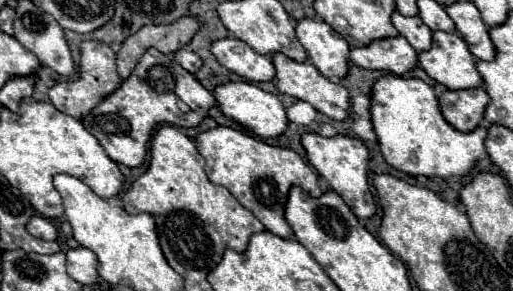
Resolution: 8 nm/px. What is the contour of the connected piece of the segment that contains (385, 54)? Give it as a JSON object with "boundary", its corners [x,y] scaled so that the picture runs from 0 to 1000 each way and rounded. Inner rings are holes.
{"boundary":[[[774,124],[731,137],[708,165],[688,165],[684,213],[715,241],[754,241],[770,261],[786,261],[813,227],[817,186],[786,124]]]}

